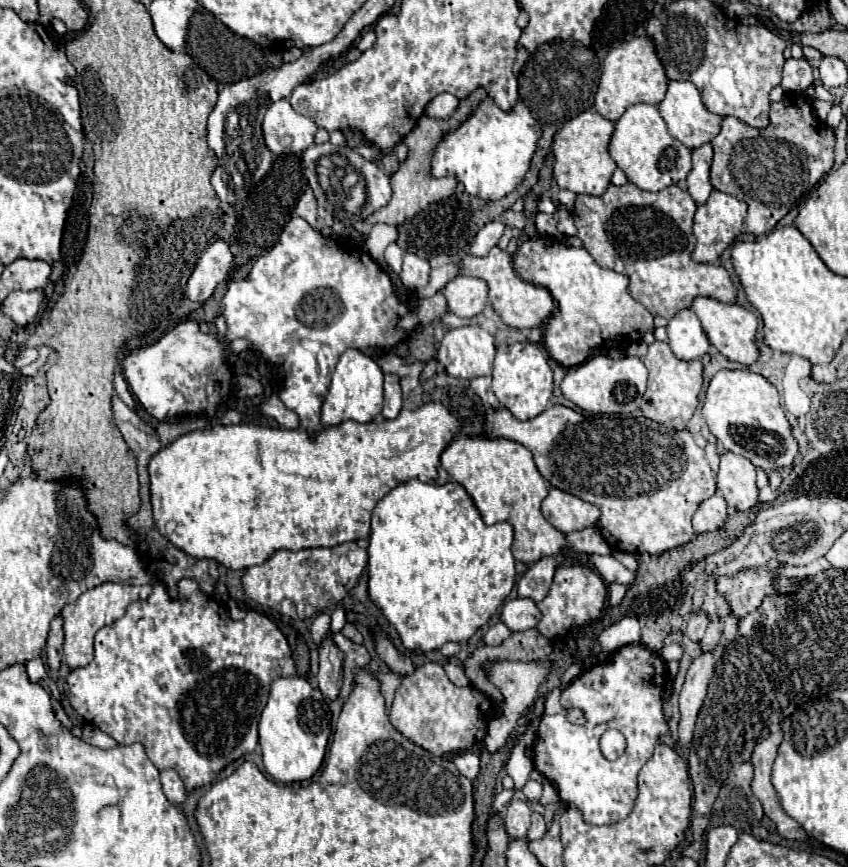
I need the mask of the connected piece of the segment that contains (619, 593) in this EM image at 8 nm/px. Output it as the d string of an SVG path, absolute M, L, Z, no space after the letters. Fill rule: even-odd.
M612 583L610 587L608 587L608 601L610 601L610 605L618 605L620 601L622 601L622 597L624 597L624 593L626 593L626 585L620 585L620 583Z

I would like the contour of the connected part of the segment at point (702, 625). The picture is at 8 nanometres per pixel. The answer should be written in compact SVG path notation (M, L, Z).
M694 613L692 621L690 621L690 631L688 631L690 639L700 641L706 633L706 625L708 625L708 617L704 613Z

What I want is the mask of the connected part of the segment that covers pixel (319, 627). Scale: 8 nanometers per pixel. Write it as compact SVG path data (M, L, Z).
M320 613L314 623L312 623L312 637L316 643L322 641L322 635L326 635L326 631L330 629L330 613Z

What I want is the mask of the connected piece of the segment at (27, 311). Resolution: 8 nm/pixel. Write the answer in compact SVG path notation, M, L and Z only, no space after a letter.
M12 291L4 303L2 303L2 311L12 317L12 321L20 327L26 327L28 323L32 323L36 319L36 313L42 305L44 293L42 291Z

